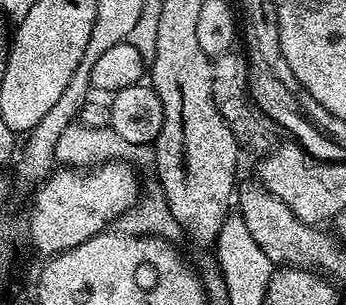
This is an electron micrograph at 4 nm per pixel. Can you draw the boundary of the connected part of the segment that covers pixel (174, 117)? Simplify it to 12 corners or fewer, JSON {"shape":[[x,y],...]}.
{"shape":[[171,96],[162,199],[197,247],[229,215],[241,149],[214,98]]}

